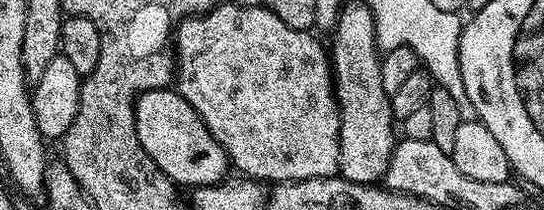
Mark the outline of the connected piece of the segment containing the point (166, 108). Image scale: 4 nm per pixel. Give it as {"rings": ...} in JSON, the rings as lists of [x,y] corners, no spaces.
{"rings":[[[174,87],[154,88],[135,97],[135,133],[139,139],[139,145],[143,147],[148,158],[176,186],[191,184],[190,186],[195,188],[204,188],[210,184],[222,184],[228,175],[229,161],[225,150],[217,142],[217,138],[213,138],[213,134],[209,134],[205,122],[197,114],[197,110],[193,110],[193,106],[189,106],[189,102],[185,102],[185,98],[181,98],[181,94]]]}

